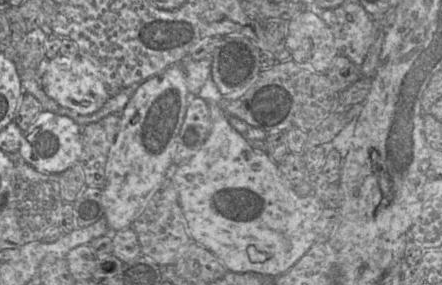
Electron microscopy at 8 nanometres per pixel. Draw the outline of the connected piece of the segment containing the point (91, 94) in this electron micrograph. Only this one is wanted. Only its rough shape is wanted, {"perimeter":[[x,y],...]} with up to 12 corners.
{"perimeter":[[58,54],[36,69],[45,93],[79,115],[110,98],[84,56]]}

